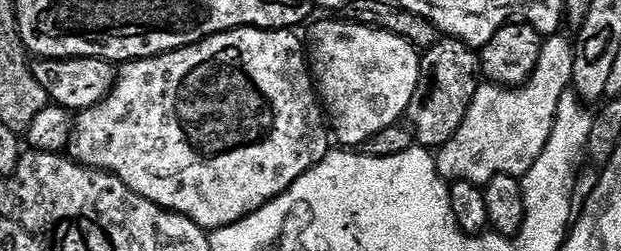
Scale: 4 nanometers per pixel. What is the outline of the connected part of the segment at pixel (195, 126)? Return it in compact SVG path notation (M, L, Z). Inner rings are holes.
M231 29L206 38L181 49L173 49L157 57L147 57L141 61L126 61L119 66L120 74L116 77L117 66L111 61L97 57L66 57L63 59L40 59L32 65L32 74L48 93L49 102L60 106L65 111L84 109L76 117L76 130L71 130L66 149L73 161L90 169L100 169L118 178L130 191L139 197L150 199L163 209L190 219L205 231L215 231L246 219L263 205L270 204L275 197L280 197L306 171L310 171L330 152L330 129L326 124L325 111L314 88L313 77L309 72L305 42L293 30Z

